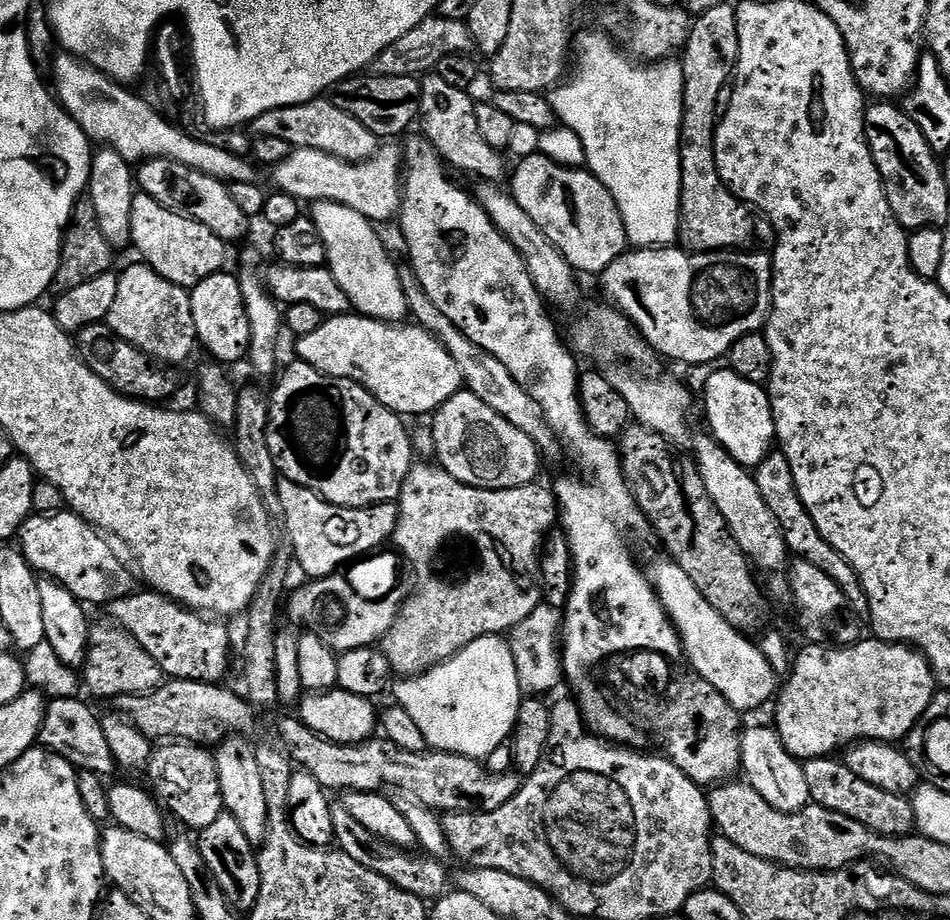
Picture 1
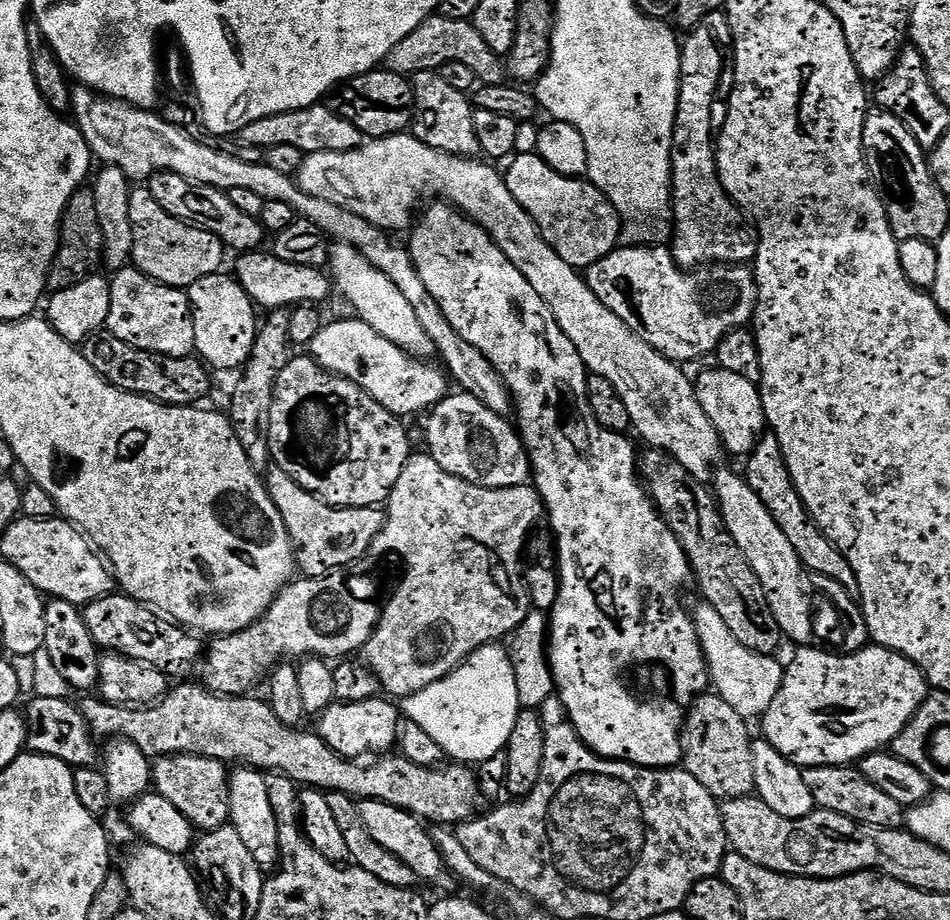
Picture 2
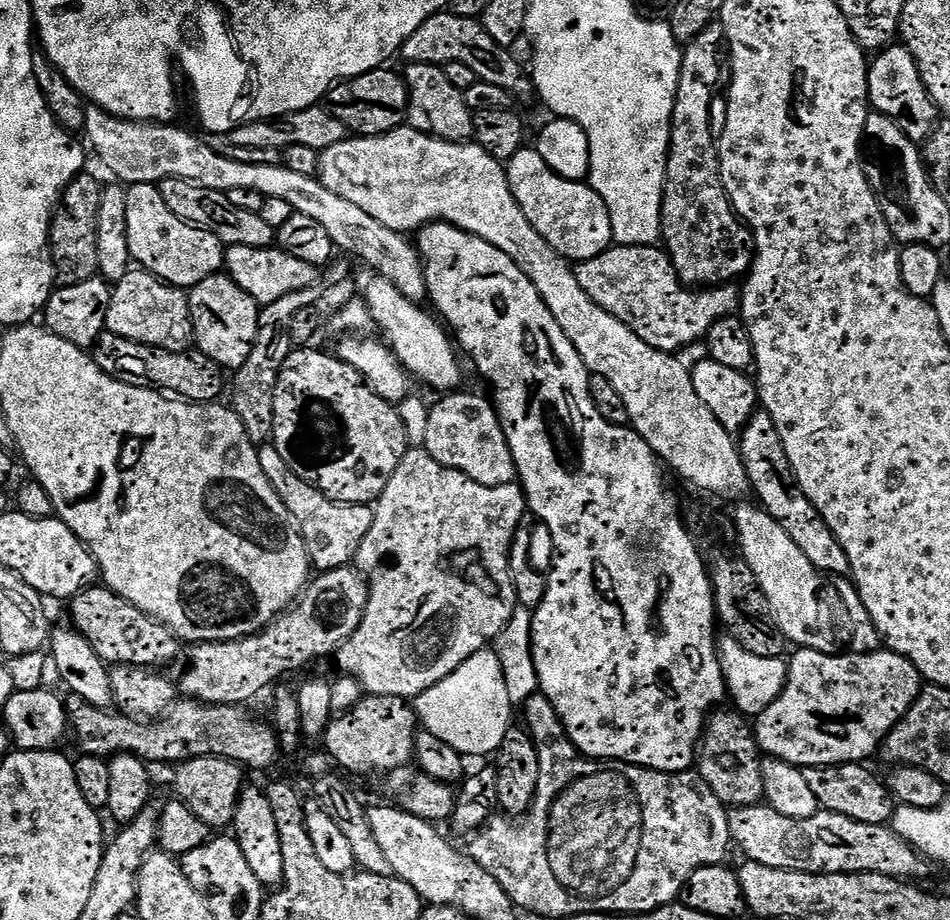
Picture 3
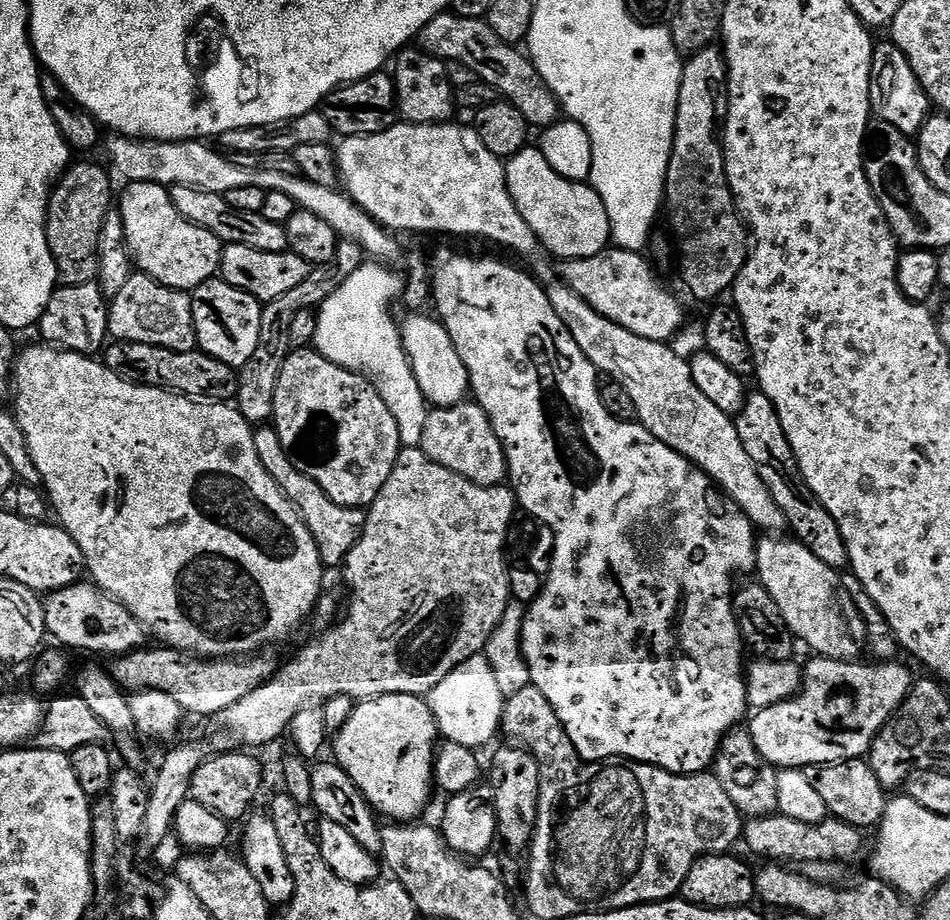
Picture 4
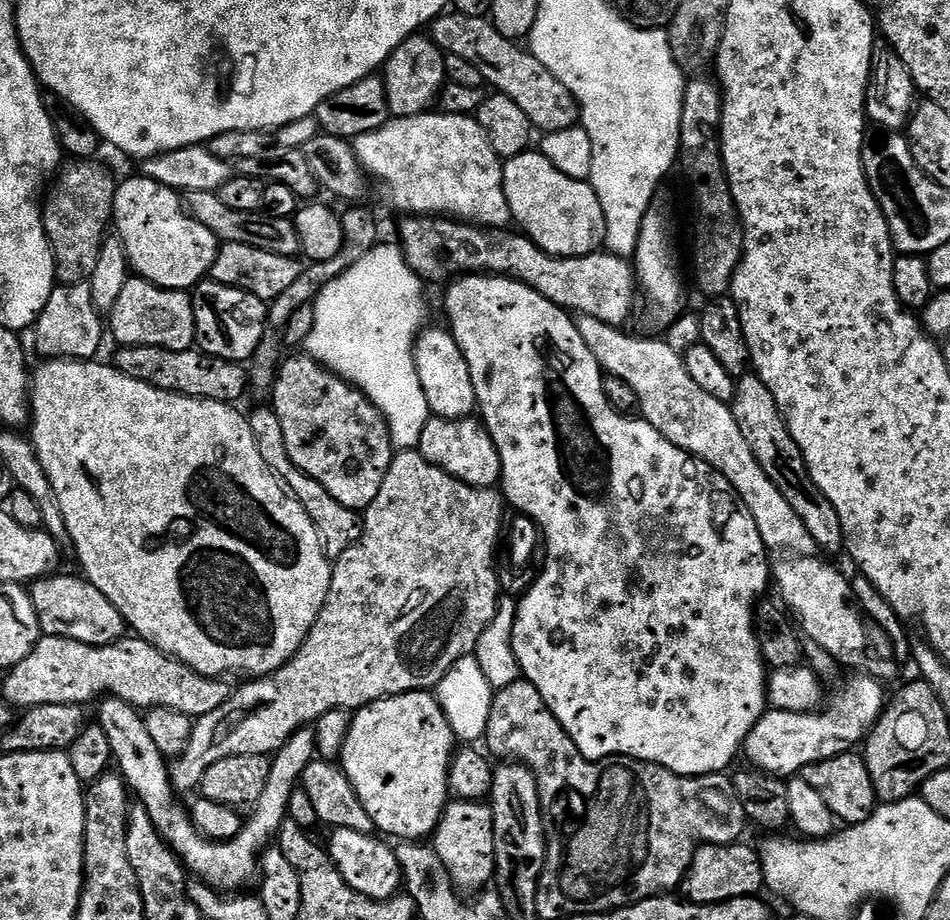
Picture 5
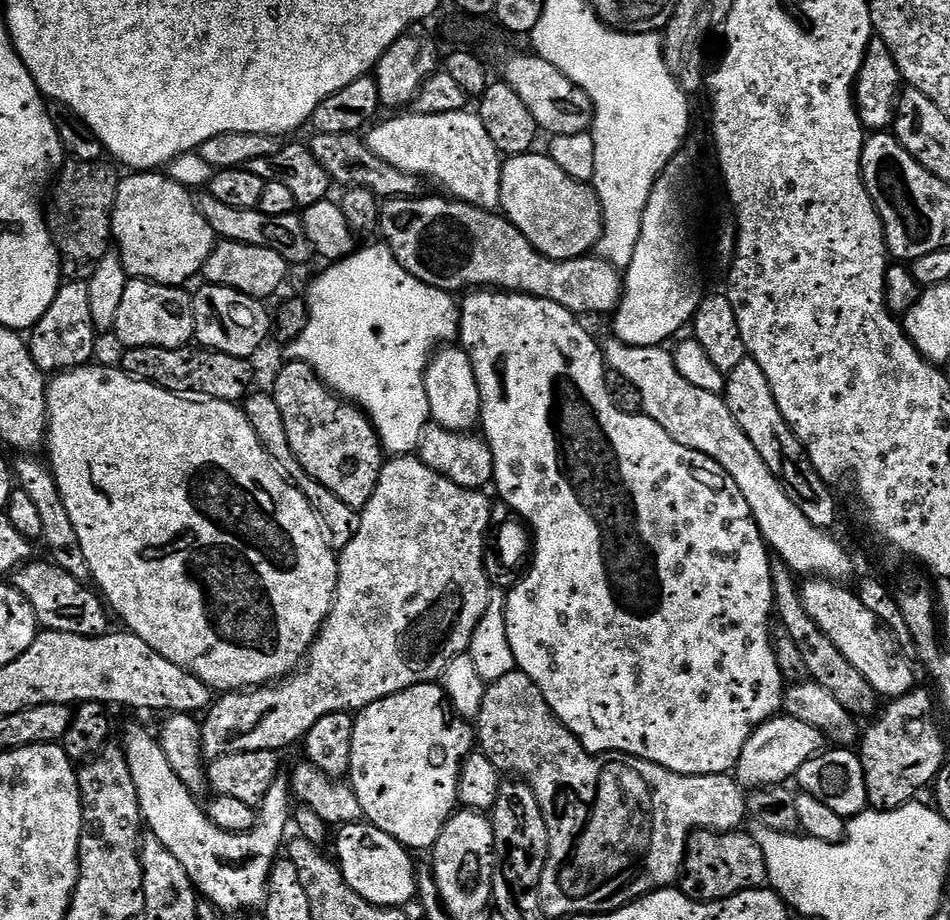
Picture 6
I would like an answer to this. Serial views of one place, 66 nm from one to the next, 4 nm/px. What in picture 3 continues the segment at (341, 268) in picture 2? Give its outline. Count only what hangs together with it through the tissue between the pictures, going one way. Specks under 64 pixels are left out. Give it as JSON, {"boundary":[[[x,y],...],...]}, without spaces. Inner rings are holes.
{"boundary":[[[375,274],[369,277],[364,284],[363,299],[368,305],[368,312],[375,327],[380,327],[388,335],[387,343],[400,359],[404,369],[419,383],[421,380],[422,383],[437,388],[440,394],[448,394],[459,389],[461,384],[460,364],[456,361],[457,349],[445,325],[431,311],[423,312],[425,309],[421,305],[410,302],[410,298],[402,295],[386,278]]]}

